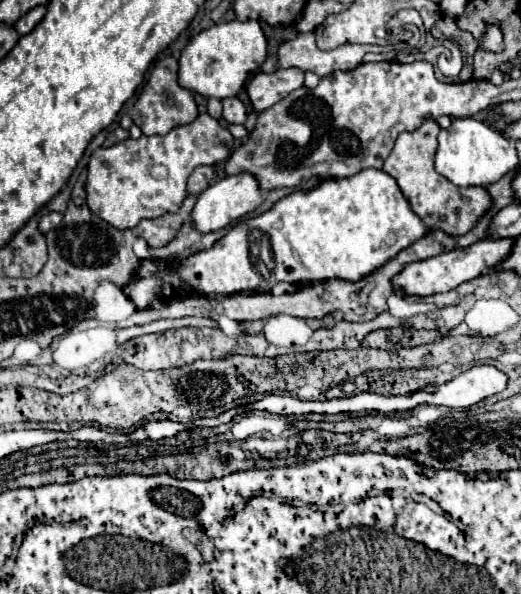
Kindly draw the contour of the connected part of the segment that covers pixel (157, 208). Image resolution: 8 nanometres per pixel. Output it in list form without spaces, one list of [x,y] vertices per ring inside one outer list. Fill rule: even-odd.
[[[200,113],[196,121],[180,125],[166,135],[126,139],[112,147],[98,147],[88,161],[86,203],[106,223],[116,229],[134,229],[142,219],[156,219],[166,213],[176,213],[186,197],[186,181],[198,165],[226,161],[234,149],[234,137],[222,133],[224,127]],[[154,167],[164,167],[164,175]]]

